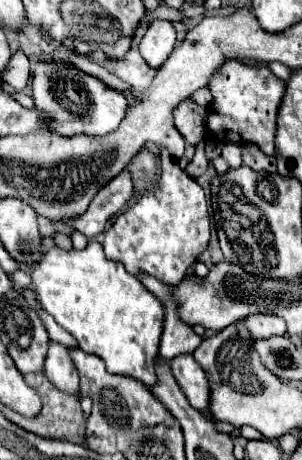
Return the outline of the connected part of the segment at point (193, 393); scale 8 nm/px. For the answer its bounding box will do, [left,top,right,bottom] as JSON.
[170,353,208,413]

